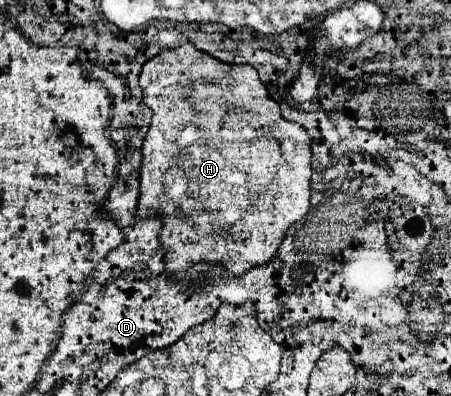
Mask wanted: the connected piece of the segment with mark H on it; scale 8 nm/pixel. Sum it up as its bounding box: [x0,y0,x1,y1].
[137,43,311,279]

